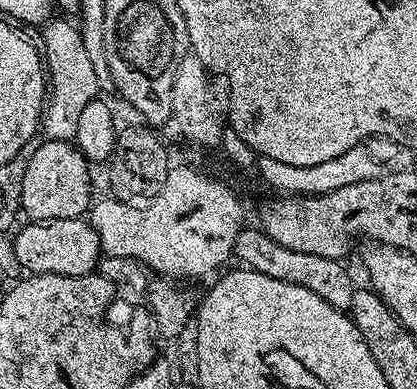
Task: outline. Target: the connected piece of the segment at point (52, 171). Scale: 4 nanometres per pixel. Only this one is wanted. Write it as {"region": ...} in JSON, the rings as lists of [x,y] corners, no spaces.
{"region":[[[45,145],[37,156],[29,159],[29,172],[23,181],[22,189],[19,191],[19,203],[25,206],[24,222],[34,223],[35,225],[54,224],[55,221],[62,221],[68,218],[78,218],[82,214],[81,210],[86,210],[89,199],[89,175],[85,172],[86,164],[74,152],[68,151],[65,145]]]}

